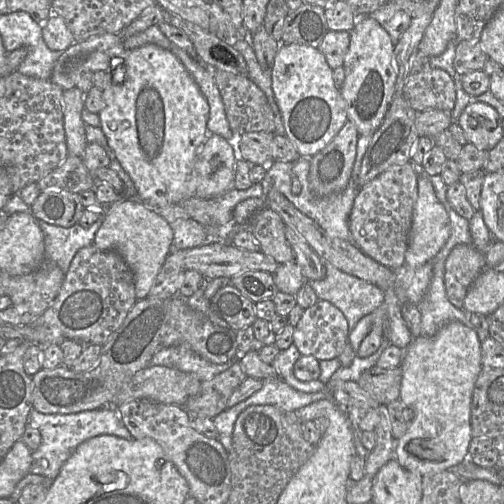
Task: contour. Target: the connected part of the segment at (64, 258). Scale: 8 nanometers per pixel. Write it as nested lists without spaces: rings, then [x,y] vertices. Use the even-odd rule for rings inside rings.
[[[103,207],[99,219],[89,228],[83,228],[78,223],[65,228],[39,221],[44,235],[46,260],[56,263],[66,274],[76,253],[81,248],[93,245],[95,235],[104,221],[108,207]]]

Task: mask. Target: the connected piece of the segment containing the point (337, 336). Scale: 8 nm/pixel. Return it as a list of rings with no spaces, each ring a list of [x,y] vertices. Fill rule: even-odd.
[[[318,300],[304,309],[303,315],[294,327],[293,343],[302,356],[313,356],[317,360],[338,358],[348,342],[348,322],[343,313],[325,300]]]

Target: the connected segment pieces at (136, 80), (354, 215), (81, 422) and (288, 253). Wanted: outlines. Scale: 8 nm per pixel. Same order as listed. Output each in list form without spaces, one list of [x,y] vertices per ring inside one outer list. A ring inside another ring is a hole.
[[[146,44],[135,49],[126,50],[126,57],[123,60],[125,67],[125,79],[121,84],[115,84],[113,82],[113,68],[118,65],[117,61],[112,62],[112,65],[106,71],[104,89],[102,91],[104,108],[99,113],[101,129],[107,139],[109,147],[114,152],[116,159],[133,180],[137,189],[137,198],[140,201],[151,208],[160,208],[167,205],[181,204],[184,200],[190,197],[196,197],[194,165],[198,158],[198,154],[208,136],[207,122],[210,112],[209,104],[190,73],[171,51],[155,44]]]
[[[412,162],[394,165],[363,186],[354,199],[348,225],[353,243],[379,264],[396,269],[405,263],[418,197],[418,176]]]
[[[111,406],[74,414],[44,414],[32,408],[27,425],[38,429],[41,434],[41,444],[37,450],[32,452],[29,473],[42,475],[52,480],[58,476],[61,467],[77,446],[84,441],[101,435],[113,435],[127,440],[134,439],[117,411]]]
[[[269,207],[253,215],[245,224],[245,228],[254,236],[264,255],[279,264],[295,260],[293,250],[285,236],[285,224]]]

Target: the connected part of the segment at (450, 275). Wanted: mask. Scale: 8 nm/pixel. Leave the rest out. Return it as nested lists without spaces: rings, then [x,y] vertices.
[[[460,244],[452,249],[444,271],[445,291],[452,305],[464,309],[469,288],[485,268],[485,255],[473,245]]]

